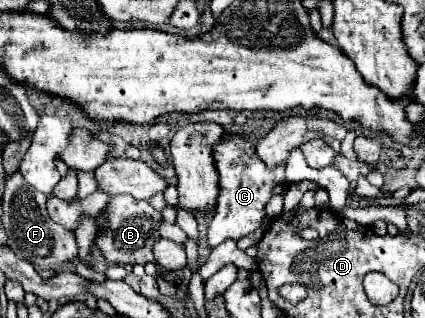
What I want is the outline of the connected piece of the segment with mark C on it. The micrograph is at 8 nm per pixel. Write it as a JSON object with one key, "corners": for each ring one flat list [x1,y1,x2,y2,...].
{"corners":[[239,136,223,138,213,148,213,158,219,174,219,204,217,212,209,224,207,232,207,246,215,248,225,240,241,240,253,230,259,228,263,216,265,216,265,204,269,202,275,188,285,188,289,182,285,180,285,162,277,170,267,170,267,166,255,156,255,140,243,140]]}

